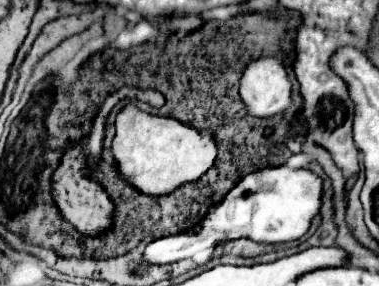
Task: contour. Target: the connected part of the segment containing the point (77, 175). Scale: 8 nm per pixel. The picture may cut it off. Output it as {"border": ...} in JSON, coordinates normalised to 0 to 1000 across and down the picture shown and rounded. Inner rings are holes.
{"border":[[[319,304],[314,318],[303,318],[298,332],[282,339],[282,353],[272,360],[266,388],[256,395],[251,423],[245,423],[245,451],[235,465],[235,479],[224,479],[208,507],[187,514],[172,528],[161,577],[145,591],[140,612],[140,696],[161,738],[161,752],[219,822],[235,829],[261,829],[266,815],[277,815],[293,787],[298,787],[298,738],[303,717],[288,696],[288,675],[277,668],[277,654],[256,633],[245,633],[240,605],[235,605],[235,549],[266,549],[272,535],[272,486],[277,486],[277,437],[282,437],[282,409],[293,395],[293,381],[319,353],[319,346],[367,346],[377,360],[393,360],[398,374],[425,374],[435,367],[435,339],[420,318],[377,318],[377,311],[356,311],[356,304]]]}

